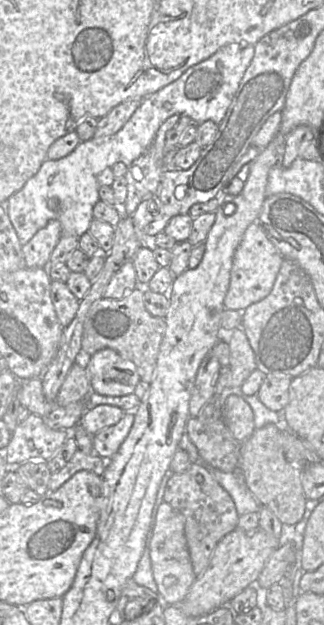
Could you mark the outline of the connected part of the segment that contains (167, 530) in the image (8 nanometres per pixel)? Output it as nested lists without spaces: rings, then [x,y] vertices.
[[[163,502],[157,509],[149,553],[153,577],[162,601],[168,606],[179,604],[186,597],[197,576],[193,571],[185,537],[185,517],[168,503]]]

